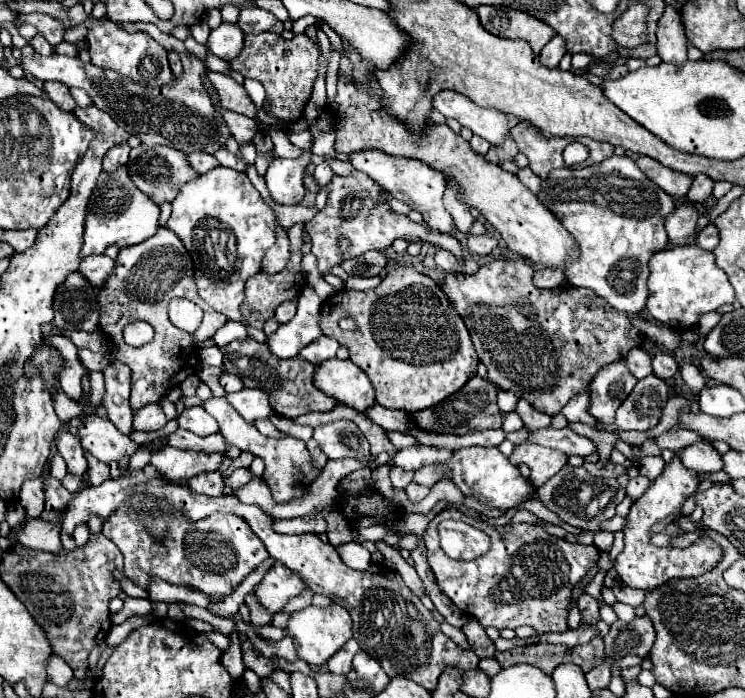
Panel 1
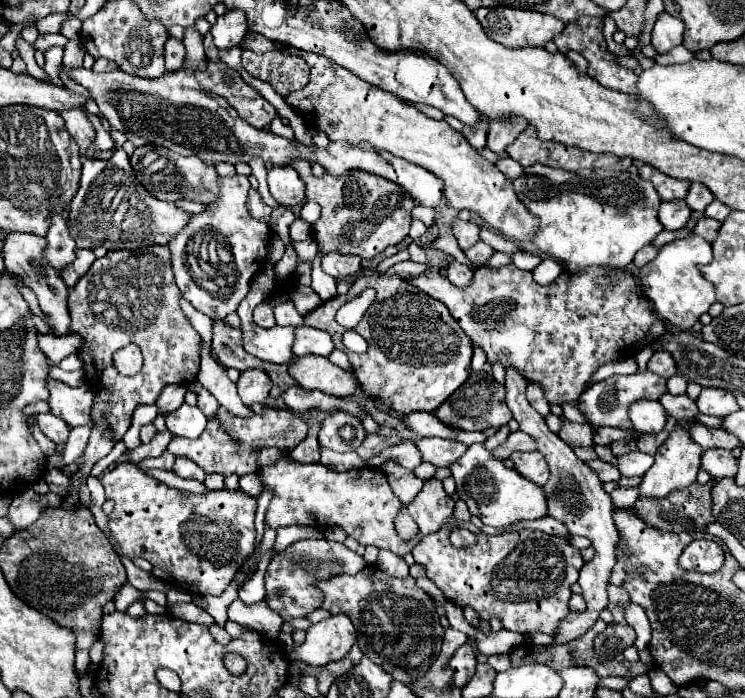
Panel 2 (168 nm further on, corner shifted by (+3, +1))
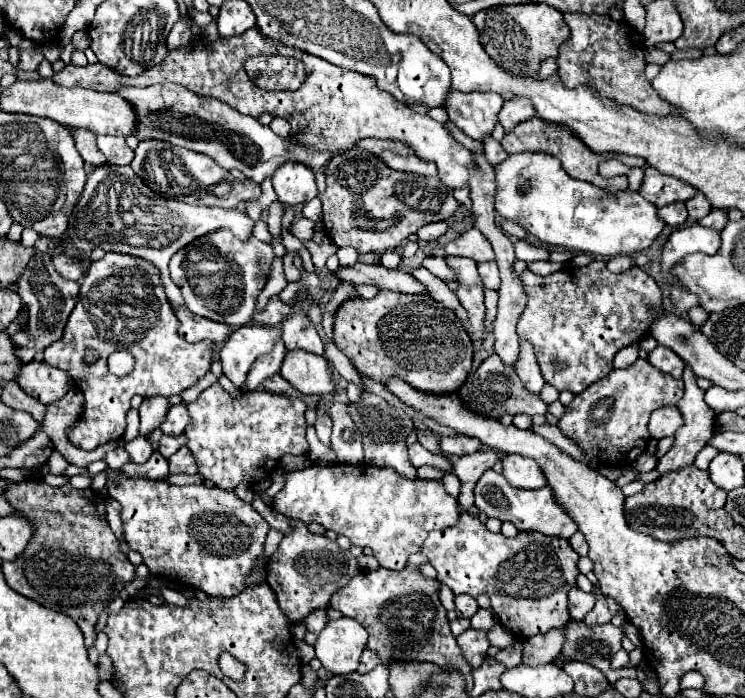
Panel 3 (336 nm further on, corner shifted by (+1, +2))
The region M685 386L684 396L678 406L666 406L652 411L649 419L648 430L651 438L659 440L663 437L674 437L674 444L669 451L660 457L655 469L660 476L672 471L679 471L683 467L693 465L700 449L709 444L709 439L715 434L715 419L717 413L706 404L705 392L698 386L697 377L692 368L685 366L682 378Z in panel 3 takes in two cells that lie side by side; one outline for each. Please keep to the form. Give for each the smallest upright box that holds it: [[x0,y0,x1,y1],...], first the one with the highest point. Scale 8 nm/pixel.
[[655,366,717,476],[648,406,684,440]]

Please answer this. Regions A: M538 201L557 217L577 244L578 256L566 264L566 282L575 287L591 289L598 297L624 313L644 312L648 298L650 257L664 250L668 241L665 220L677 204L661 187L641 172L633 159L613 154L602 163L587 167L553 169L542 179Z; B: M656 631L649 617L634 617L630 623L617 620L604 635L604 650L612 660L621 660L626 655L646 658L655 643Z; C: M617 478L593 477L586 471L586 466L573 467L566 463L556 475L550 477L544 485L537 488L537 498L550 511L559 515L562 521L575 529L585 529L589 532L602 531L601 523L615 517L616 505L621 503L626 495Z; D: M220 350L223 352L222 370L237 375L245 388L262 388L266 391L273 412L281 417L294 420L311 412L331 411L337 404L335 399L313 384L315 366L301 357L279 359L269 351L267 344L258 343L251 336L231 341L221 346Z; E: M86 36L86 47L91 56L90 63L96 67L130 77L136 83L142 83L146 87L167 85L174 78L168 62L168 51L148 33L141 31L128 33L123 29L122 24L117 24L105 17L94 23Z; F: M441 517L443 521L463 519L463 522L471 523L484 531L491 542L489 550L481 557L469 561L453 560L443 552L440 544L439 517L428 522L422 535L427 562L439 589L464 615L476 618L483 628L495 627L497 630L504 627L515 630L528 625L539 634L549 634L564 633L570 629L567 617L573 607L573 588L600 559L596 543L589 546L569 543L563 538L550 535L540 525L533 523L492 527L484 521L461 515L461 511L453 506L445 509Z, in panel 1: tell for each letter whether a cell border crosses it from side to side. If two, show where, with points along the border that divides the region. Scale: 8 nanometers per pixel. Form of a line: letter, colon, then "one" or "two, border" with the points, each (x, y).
A: one
B: one
C: one
D: one
E: one
F: one

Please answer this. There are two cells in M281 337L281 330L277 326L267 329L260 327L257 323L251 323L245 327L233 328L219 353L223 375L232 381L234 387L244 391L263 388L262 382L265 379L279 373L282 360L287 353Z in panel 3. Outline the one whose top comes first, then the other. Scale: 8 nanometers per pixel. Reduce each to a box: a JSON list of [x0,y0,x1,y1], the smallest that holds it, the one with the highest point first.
[[219,323,281,389],[242,340,287,391]]

